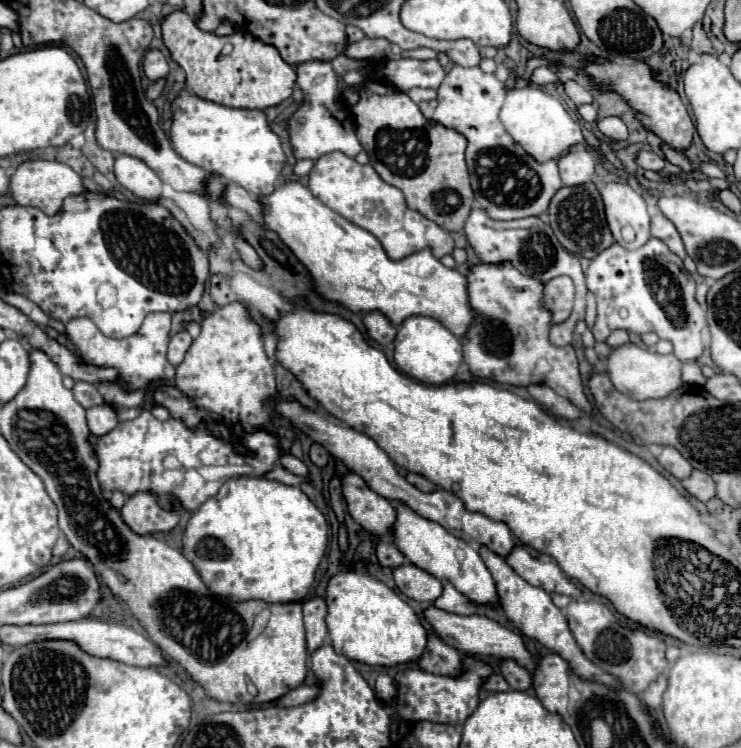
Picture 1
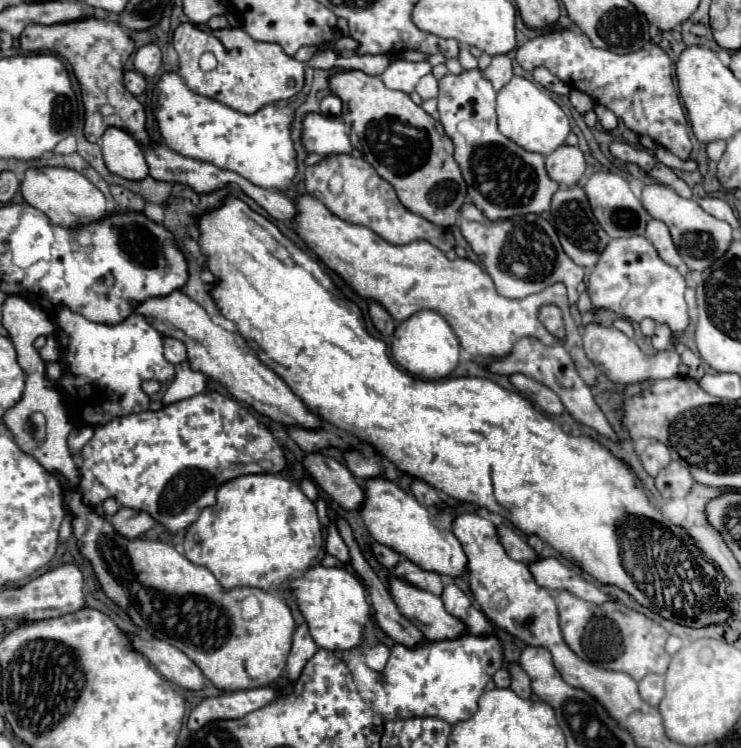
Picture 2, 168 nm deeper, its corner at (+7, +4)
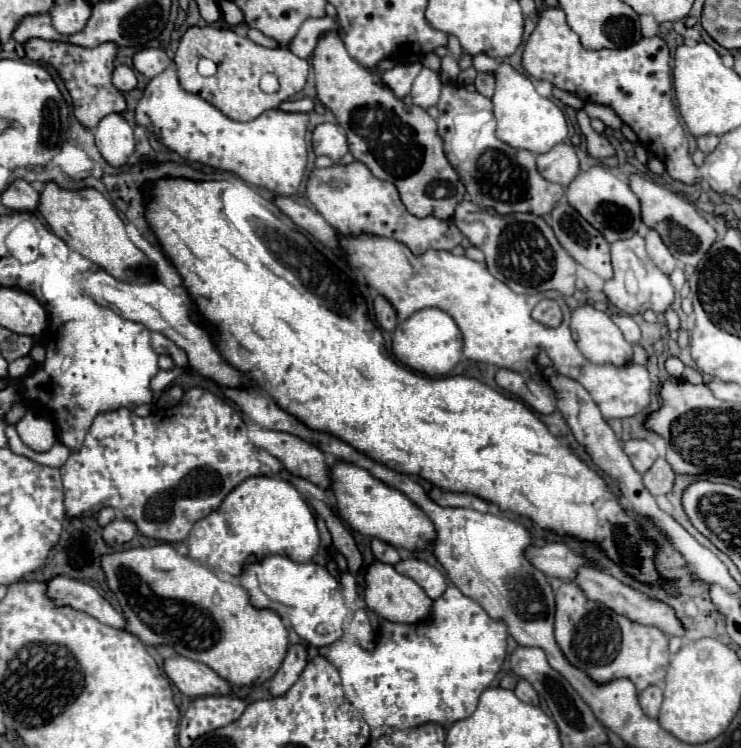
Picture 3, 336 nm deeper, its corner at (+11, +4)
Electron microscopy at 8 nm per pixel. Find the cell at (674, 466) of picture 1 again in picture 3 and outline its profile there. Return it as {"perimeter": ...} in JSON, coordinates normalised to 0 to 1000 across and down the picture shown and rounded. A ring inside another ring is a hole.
{"perimeter":[[[846,590],[841,595],[841,600],[843,600],[843,606],[849,608],[854,624],[862,632],[870,632],[884,619],[884,614],[889,611],[887,600],[876,590]]]}

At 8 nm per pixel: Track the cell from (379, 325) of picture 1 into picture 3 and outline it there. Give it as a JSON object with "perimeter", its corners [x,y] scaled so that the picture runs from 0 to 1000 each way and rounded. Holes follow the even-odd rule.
{"perimeter":[[[509,394],[506,402],[503,402],[503,413],[506,413],[506,426],[509,426],[509,432],[511,432],[520,443],[530,443],[533,434],[536,434],[536,421],[533,421],[533,413],[528,410],[528,405],[525,405],[520,397]]]}

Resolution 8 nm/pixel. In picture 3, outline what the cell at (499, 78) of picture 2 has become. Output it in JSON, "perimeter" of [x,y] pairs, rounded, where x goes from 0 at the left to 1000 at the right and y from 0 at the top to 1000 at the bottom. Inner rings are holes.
{"perimeter":[[[644,98],[641,119],[644,119],[649,127],[663,130],[663,127],[665,127],[665,119],[668,119],[668,100],[665,100],[665,98]]]}

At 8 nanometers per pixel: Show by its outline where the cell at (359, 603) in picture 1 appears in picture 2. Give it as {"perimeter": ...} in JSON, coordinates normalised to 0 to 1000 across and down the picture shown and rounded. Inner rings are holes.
{"perimeter":[[[420,758],[406,771],[390,777],[390,787],[409,820],[417,846],[428,865],[441,870],[463,870],[487,860],[490,836],[501,828],[503,814],[495,806],[490,779],[460,758]]]}

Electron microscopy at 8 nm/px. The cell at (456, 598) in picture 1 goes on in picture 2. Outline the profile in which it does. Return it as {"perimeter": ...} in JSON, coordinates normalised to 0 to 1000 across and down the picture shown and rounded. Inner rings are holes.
{"perimeter":[[[606,779],[601,782],[595,801],[601,814],[625,830],[628,836],[628,854],[601,854],[601,857],[568,857],[560,865],[547,865],[533,860],[528,865],[525,884],[514,900],[498,894],[490,884],[482,884],[476,889],[476,910],[487,926],[487,932],[520,961],[520,964],[533,964],[533,961],[555,961],[555,959],[592,959],[601,961],[606,969],[614,969],[619,964],[633,961],[644,951],[644,937],[655,921],[655,916],[665,908],[665,902],[679,892],[676,886],[676,854],[668,852],[668,844],[657,825],[638,811],[636,801],[614,782]]]}

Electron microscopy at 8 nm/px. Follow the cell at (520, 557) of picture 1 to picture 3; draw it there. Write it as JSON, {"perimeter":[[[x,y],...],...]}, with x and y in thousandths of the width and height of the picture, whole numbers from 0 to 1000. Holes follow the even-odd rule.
{"perimeter":[[[784,758],[784,763],[779,763],[779,774],[773,774],[773,779],[779,779],[792,801],[800,801],[806,806],[816,806],[816,811],[833,817],[835,822],[843,822],[854,830],[862,830],[862,833],[873,833],[873,836],[884,836],[889,838],[892,844],[897,844],[900,849],[922,849],[922,838],[916,836],[914,825],[911,825],[911,817],[889,803],[881,803],[881,801],[873,801],[870,795],[865,795],[862,790],[841,782],[838,777],[833,777],[830,771],[825,769],[816,769],[811,763],[803,763],[803,761],[795,761],[795,758]]]}

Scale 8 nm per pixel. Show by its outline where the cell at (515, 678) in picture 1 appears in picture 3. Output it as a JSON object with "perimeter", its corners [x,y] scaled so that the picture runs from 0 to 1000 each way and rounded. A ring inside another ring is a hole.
{"perimeter":[[[703,908],[703,910],[698,913],[698,918],[695,918],[695,929],[698,929],[703,937],[709,937],[709,940],[727,943],[727,932],[725,932],[722,921],[719,921],[719,918],[714,916],[714,910],[709,910],[709,908]]]}

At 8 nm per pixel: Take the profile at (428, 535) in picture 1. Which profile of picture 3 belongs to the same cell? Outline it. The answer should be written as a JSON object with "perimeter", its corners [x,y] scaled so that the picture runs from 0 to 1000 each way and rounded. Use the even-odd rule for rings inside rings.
{"perimeter":[[[455,619],[447,627],[449,648],[447,656],[455,664],[455,678],[460,694],[466,694],[479,710],[514,721],[530,731],[544,731],[549,737],[571,737],[584,726],[590,718],[590,710],[582,699],[582,694],[541,656],[514,646],[511,640],[503,640],[498,630],[474,622],[474,619]]]}

